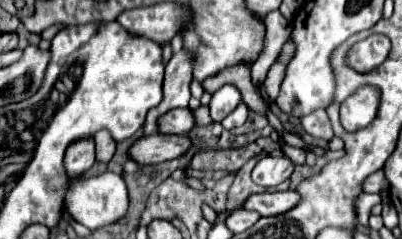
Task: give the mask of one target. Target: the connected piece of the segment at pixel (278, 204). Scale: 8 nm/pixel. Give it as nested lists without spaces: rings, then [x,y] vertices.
[[[295,190],[287,192],[263,192],[263,194],[253,194],[245,200],[241,208],[245,210],[255,210],[261,216],[277,216],[287,210],[291,210],[299,202],[299,194]]]

